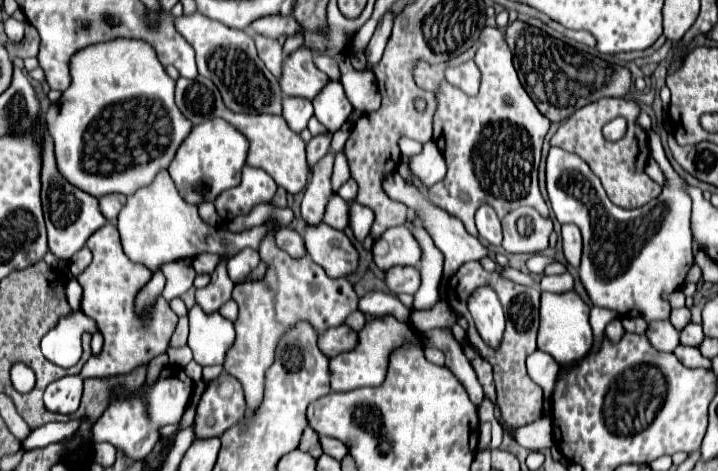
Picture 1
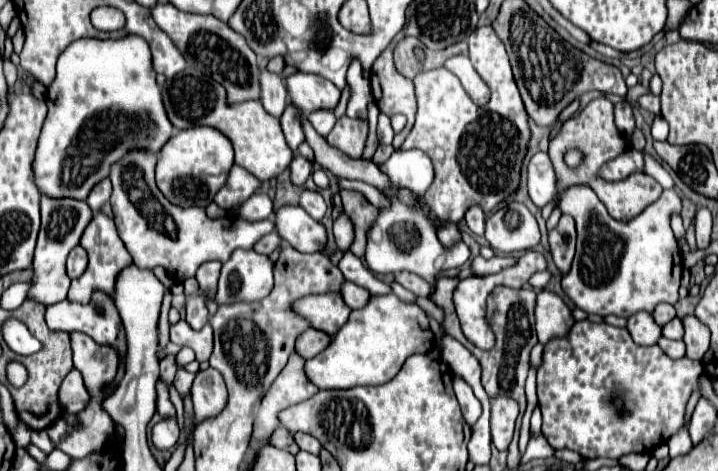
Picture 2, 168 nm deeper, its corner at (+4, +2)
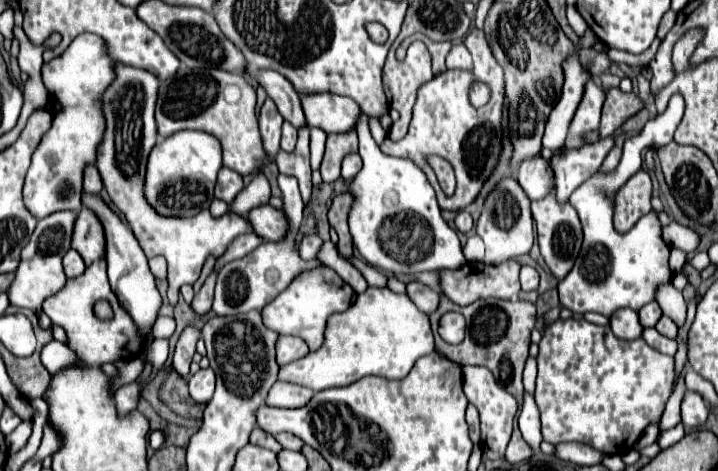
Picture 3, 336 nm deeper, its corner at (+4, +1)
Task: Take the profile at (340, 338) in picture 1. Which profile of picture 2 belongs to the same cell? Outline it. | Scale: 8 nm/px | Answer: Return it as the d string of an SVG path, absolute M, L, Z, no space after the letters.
M310 328L304 334L300 334L300 338L296 340L296 352L302 358L314 358L316 354L320 354L324 350L324 346L328 346L332 342L330 334L324 334L322 330Z

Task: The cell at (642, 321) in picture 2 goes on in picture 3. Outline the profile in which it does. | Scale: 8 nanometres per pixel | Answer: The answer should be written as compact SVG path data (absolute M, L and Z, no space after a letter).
M618 309L610 315L610 329L618 339L638 339L642 335L642 327L636 319L636 311Z

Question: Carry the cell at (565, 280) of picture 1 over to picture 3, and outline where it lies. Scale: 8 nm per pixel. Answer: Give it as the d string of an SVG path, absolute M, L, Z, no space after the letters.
M524 265L520 269L520 283L522 283L522 291L534 291L534 289L538 289L538 271L534 267Z

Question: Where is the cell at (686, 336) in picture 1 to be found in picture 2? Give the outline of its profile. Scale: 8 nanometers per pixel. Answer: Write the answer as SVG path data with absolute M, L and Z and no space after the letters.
M674 318L672 322L668 322L664 328L662 328L662 334L670 340L682 340L684 338L684 324L680 318Z

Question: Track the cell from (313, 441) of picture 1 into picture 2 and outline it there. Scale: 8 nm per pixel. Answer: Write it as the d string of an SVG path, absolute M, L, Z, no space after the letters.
M280 428L280 430L276 430L276 434L272 434L272 446L284 448L284 450L288 450L290 454L298 454L298 452L300 452L296 440L292 438L292 432L286 430L286 428Z

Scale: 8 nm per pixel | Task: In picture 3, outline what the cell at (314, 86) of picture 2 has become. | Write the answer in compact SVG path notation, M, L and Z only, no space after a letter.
M312 95L312 99L302 99L302 109L308 127L318 127L328 135L356 129L362 113L358 103L340 99L340 95Z

